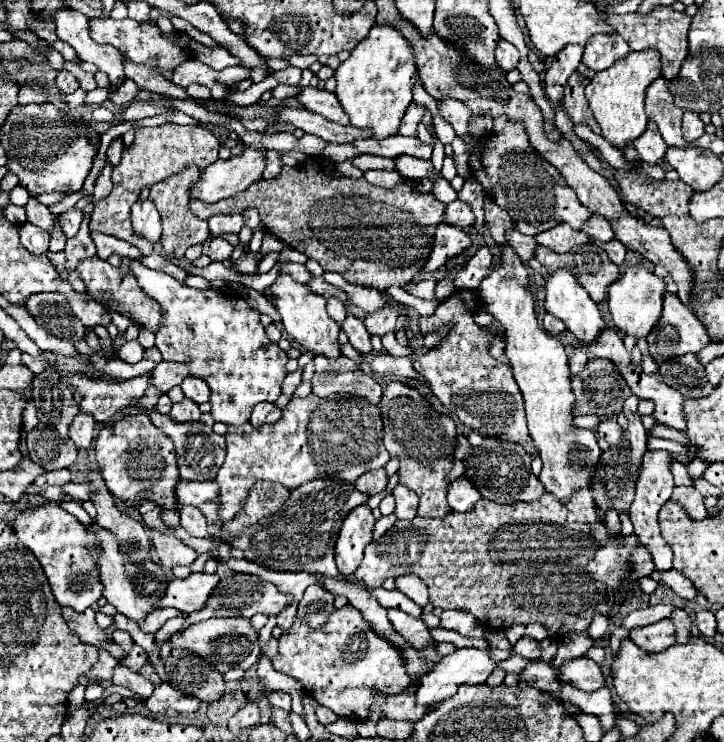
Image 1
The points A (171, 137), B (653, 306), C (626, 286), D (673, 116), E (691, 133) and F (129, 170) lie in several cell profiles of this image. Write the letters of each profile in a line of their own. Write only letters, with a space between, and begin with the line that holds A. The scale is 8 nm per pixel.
A F
B C
D
E

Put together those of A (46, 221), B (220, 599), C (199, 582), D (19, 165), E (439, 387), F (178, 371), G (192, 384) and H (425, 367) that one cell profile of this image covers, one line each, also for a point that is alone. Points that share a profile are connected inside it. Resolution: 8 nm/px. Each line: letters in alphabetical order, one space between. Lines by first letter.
A
B
C
D
E H
F
G

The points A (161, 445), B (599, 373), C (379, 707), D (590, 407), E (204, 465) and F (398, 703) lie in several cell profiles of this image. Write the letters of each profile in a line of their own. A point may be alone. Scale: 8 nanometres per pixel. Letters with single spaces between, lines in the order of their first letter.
A
B D
C F
E

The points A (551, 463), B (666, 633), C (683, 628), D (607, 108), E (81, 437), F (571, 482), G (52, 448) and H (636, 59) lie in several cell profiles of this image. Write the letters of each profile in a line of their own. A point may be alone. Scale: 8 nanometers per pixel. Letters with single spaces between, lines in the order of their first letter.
A F
B
C
D H
E
G

